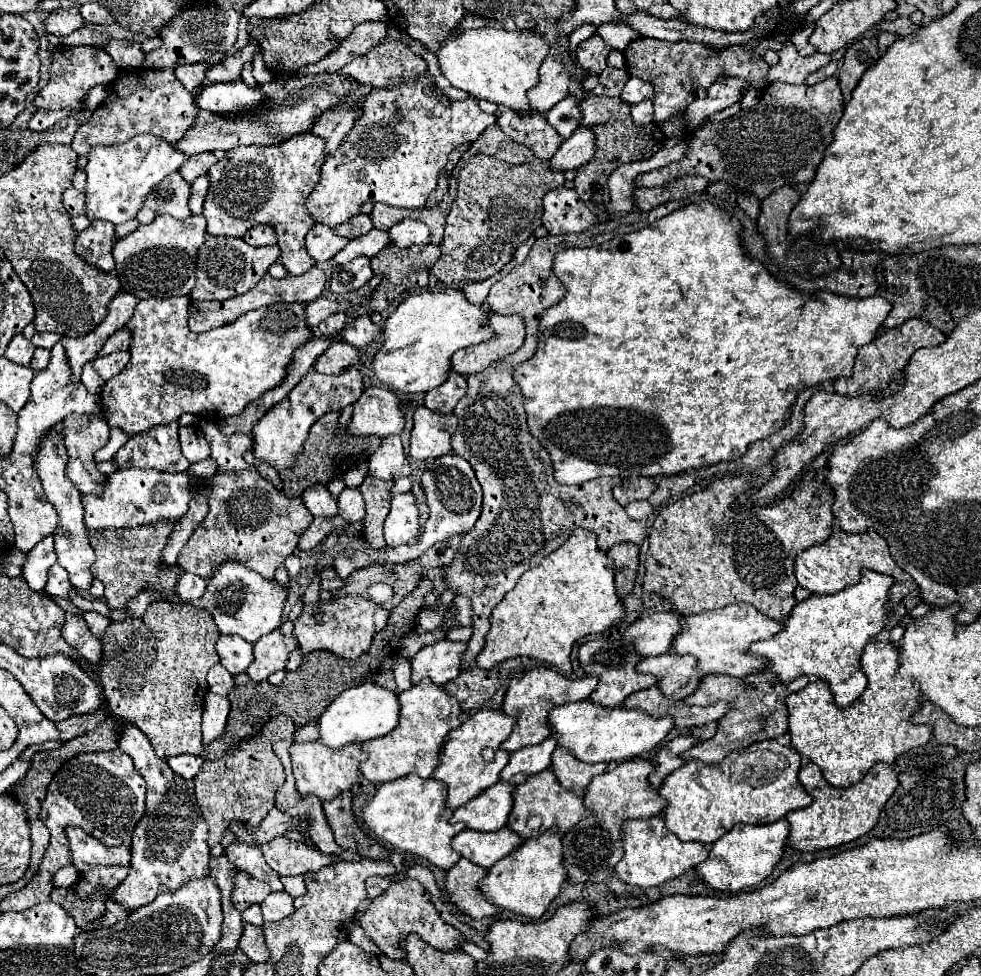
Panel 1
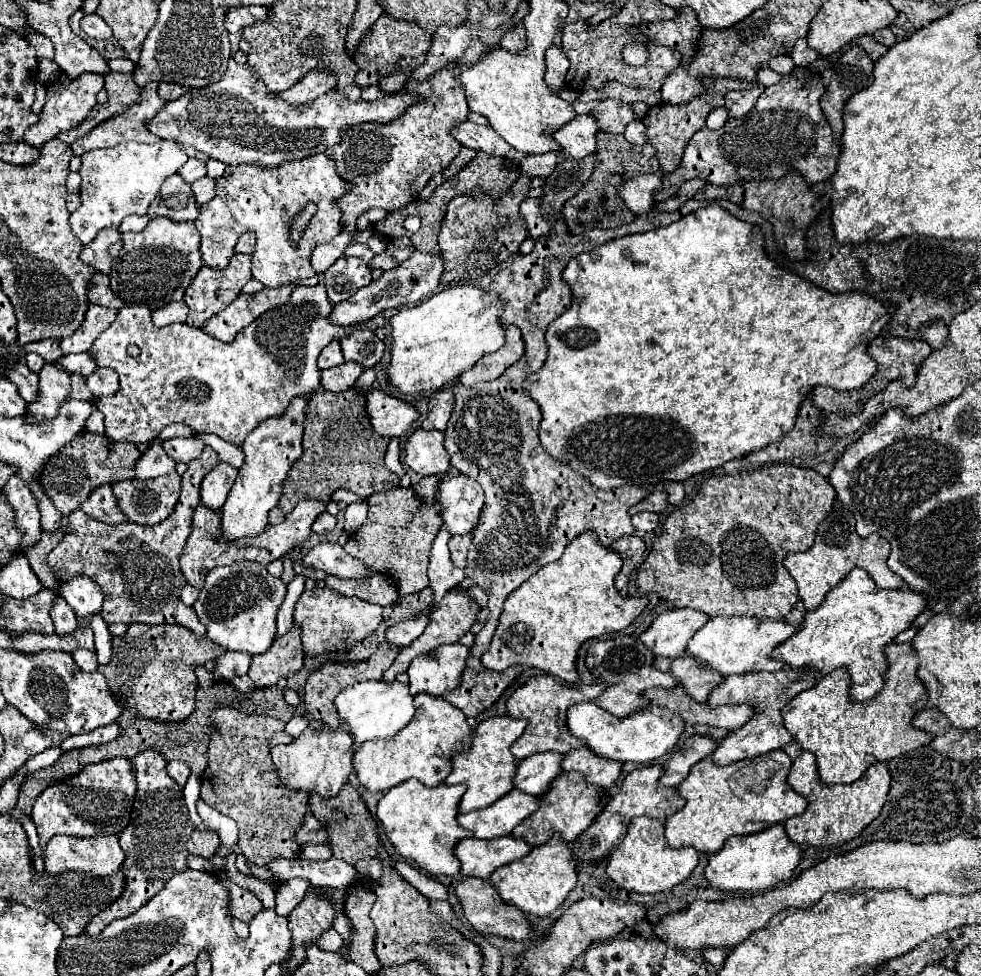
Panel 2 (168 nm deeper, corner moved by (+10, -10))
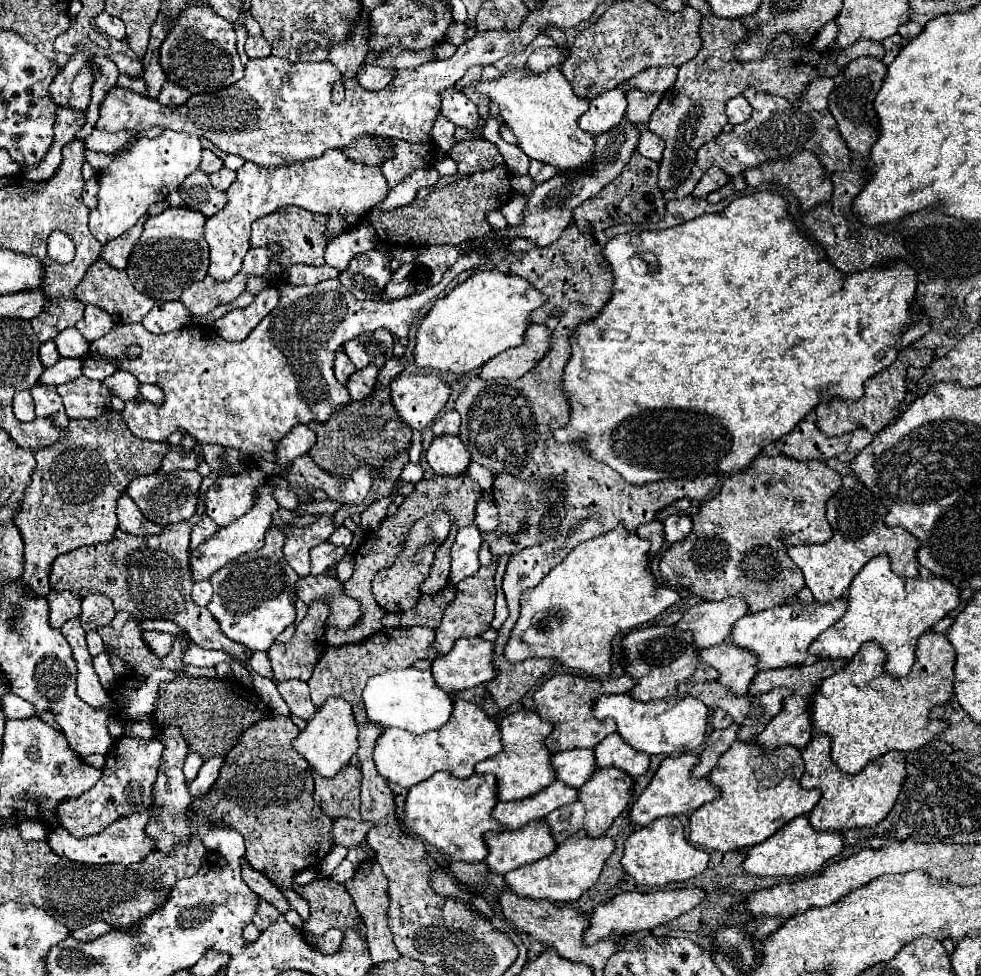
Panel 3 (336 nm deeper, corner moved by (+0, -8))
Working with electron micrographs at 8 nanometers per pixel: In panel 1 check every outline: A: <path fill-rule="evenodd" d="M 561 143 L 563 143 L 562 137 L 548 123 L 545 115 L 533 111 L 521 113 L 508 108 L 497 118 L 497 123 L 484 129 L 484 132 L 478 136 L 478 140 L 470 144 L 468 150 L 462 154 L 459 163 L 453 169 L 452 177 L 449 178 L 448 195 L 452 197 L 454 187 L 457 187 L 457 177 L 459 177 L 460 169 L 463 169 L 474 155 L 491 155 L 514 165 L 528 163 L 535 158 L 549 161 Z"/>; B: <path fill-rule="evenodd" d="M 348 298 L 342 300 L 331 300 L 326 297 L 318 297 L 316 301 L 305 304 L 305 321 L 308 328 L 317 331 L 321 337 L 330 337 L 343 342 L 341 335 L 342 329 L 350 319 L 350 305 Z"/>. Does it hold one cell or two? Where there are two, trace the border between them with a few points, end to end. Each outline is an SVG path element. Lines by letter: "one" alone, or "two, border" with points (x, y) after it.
A: two, border (496, 124), (513, 140), (525, 144), (535, 157)
B: two, border (347, 314), (340, 311), (331, 312), (315, 328), (316, 330)

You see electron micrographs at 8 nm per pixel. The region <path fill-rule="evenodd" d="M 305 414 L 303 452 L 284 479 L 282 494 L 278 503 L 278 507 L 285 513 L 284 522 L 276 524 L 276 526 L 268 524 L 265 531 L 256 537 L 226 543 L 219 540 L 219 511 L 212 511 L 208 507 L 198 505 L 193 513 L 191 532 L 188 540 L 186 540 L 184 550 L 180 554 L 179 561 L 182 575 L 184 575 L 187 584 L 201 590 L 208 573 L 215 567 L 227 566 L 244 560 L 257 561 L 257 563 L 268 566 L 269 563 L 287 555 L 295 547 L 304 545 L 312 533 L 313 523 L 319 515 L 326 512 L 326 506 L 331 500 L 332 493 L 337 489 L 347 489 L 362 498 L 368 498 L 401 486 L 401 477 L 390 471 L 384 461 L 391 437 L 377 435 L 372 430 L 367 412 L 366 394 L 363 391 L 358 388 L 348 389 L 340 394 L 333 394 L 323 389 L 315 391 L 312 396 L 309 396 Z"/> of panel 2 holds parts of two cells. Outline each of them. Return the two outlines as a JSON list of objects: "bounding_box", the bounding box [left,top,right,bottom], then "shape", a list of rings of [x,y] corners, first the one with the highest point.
[{"bounding_box":[278,388,401,513],"shape":[[[358,388],[348,389],[340,394],[333,394],[323,389],[315,391],[312,396],[309,396],[305,414],[303,452],[284,479],[282,494],[278,503],[278,507],[283,513],[291,513],[298,502],[306,499],[321,500],[322,503],[328,504],[332,493],[337,489],[347,489],[362,498],[368,498],[401,486],[401,477],[390,471],[384,461],[391,437],[377,435],[372,430],[367,412],[366,394],[363,391]]]},{"bounding_box":[179,500,327,590],"shape":[[[321,500],[300,501],[296,507],[293,507],[291,513],[285,514],[283,523],[276,524],[276,526],[268,524],[265,531],[256,537],[226,543],[219,540],[219,511],[212,511],[208,507],[198,505],[193,513],[190,535],[180,554],[179,564],[182,575],[187,584],[201,590],[208,573],[215,567],[227,566],[244,560],[257,561],[257,563],[268,566],[269,563],[284,557],[295,547],[307,542],[312,533],[313,523],[319,515],[326,512],[326,506],[327,504],[322,503]]]}]

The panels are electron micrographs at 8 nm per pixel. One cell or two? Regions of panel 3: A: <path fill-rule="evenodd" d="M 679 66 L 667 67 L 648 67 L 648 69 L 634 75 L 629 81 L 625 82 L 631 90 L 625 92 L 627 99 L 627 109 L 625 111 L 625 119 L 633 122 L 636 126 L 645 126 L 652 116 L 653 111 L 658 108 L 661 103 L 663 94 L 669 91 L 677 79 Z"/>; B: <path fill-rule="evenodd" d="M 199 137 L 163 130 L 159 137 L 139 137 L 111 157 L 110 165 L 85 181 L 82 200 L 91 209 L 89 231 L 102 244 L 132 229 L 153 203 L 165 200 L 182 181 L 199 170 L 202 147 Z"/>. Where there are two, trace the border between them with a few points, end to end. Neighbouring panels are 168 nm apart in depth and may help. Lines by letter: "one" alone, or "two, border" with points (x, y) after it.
A: two, border (631, 90), (657, 92), (662, 95)
B: two, border (96, 175), (98, 184), (97, 201), (96, 206), (91, 210)

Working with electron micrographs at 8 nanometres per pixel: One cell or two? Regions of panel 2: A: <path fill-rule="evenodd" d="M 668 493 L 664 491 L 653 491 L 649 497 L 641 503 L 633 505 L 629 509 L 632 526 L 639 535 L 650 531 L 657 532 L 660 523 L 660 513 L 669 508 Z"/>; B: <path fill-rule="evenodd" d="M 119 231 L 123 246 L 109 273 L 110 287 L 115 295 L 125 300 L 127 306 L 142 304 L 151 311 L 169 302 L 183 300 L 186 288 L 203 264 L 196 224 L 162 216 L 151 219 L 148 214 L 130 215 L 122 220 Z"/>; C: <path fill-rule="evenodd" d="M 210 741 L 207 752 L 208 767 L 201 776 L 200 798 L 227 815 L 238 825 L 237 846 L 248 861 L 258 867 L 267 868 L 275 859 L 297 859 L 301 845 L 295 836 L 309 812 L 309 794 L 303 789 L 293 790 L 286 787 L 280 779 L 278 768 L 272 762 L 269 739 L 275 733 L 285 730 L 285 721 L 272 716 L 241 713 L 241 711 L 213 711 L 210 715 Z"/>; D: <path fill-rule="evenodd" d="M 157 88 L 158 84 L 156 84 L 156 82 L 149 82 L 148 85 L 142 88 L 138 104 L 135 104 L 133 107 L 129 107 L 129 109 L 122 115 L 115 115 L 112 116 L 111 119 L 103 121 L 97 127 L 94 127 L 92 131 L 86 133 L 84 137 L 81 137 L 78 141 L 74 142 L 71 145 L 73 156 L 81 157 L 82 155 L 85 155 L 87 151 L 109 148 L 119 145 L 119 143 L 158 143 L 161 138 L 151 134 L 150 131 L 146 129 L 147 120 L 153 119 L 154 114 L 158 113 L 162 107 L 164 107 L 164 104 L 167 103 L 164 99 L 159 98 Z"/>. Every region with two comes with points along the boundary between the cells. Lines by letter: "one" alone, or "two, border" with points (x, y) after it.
A: two, border (658, 514), (642, 511), (631, 516)
B: two, border (151, 219), (141, 230), (126, 231), (122, 234)
C: one
D: one

